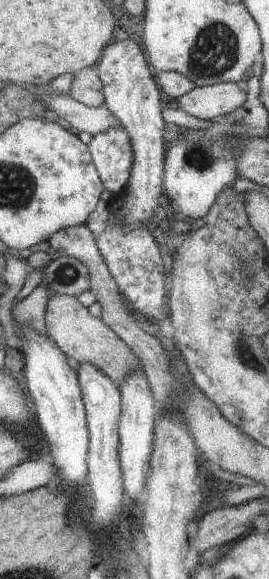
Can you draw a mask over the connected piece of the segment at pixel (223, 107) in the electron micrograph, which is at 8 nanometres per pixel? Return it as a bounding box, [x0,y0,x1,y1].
[175,83,245,120]

